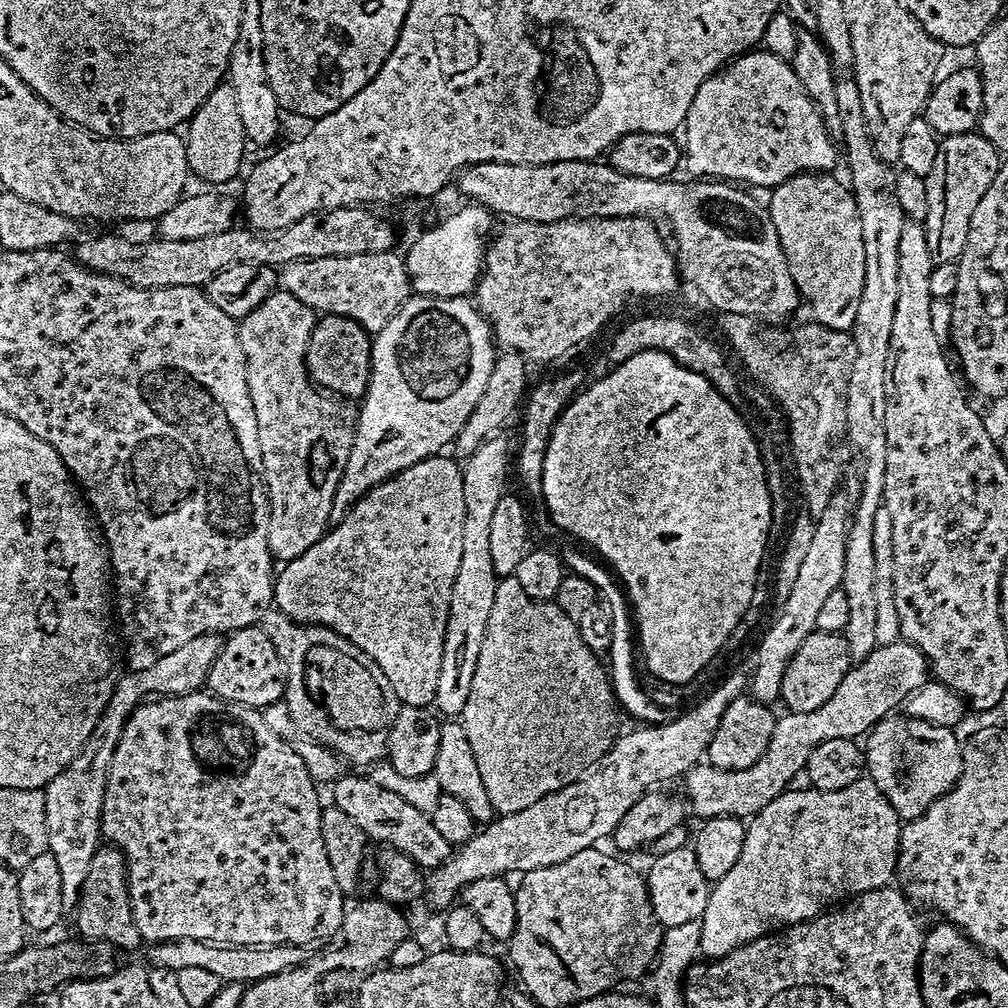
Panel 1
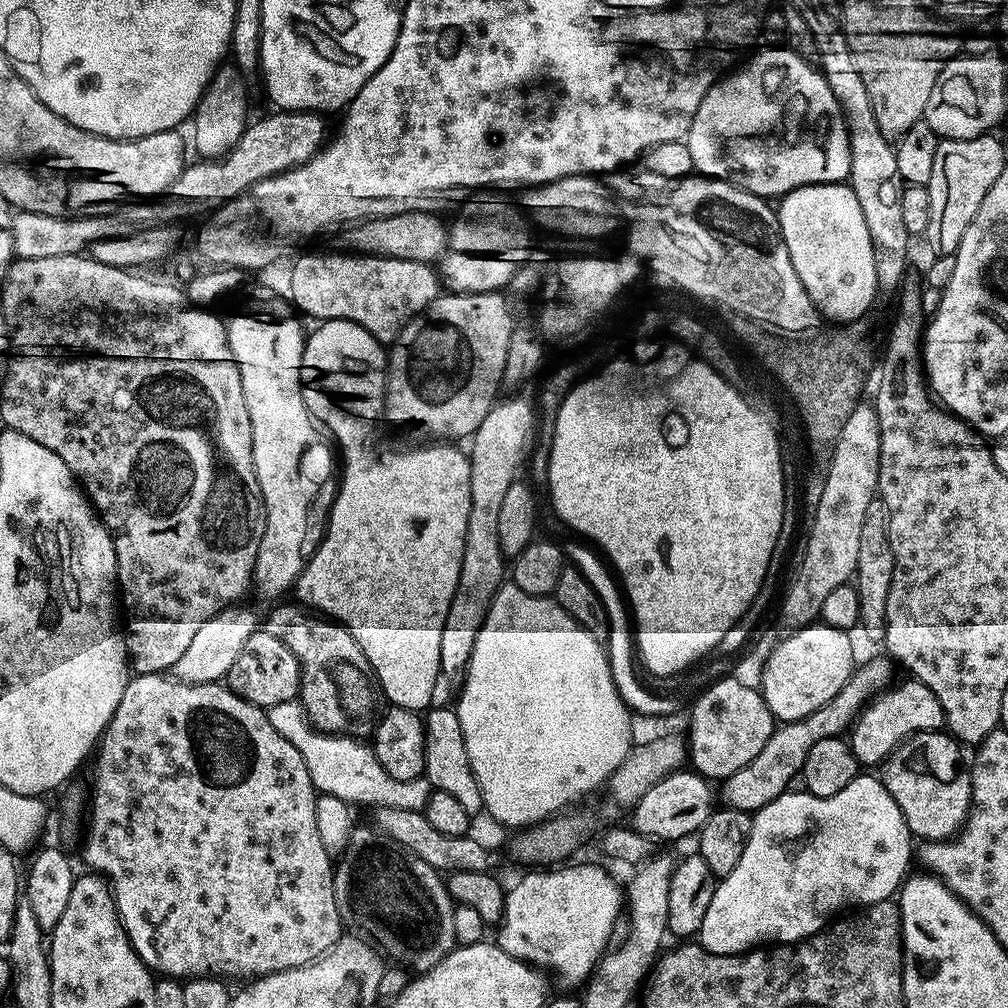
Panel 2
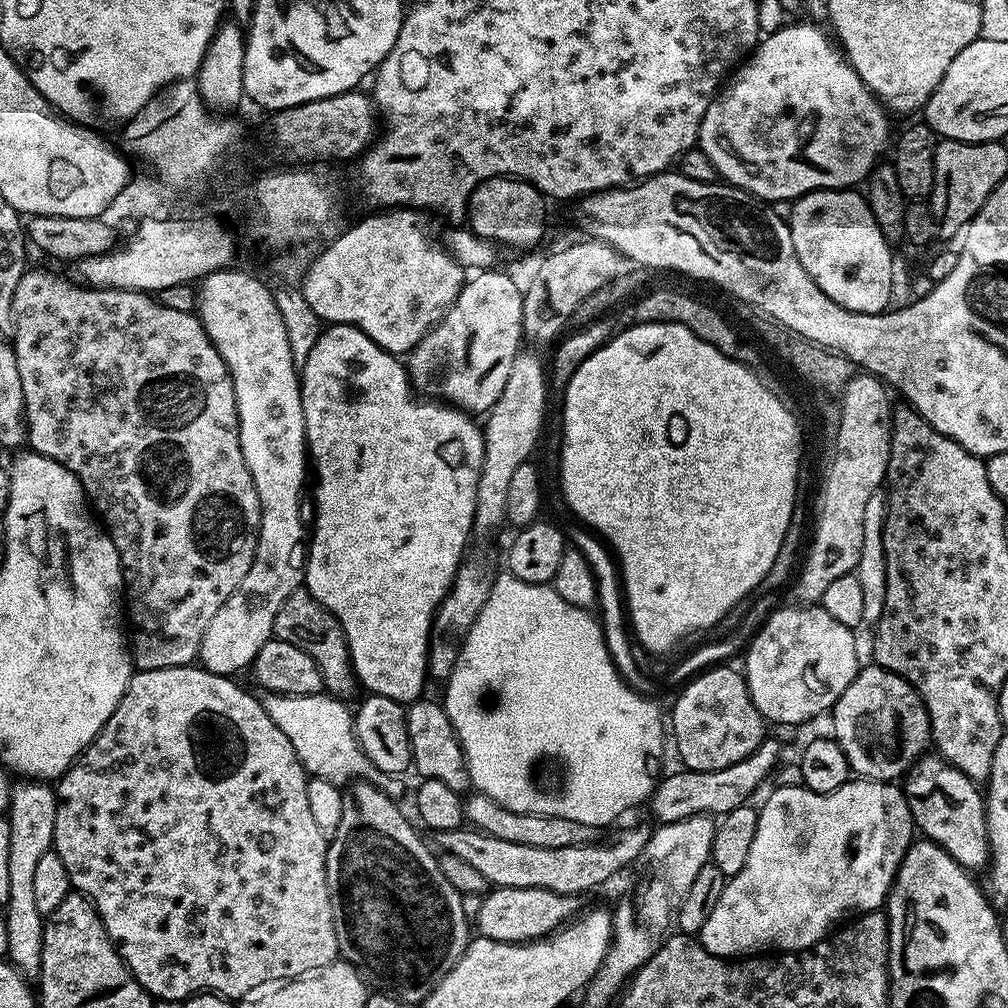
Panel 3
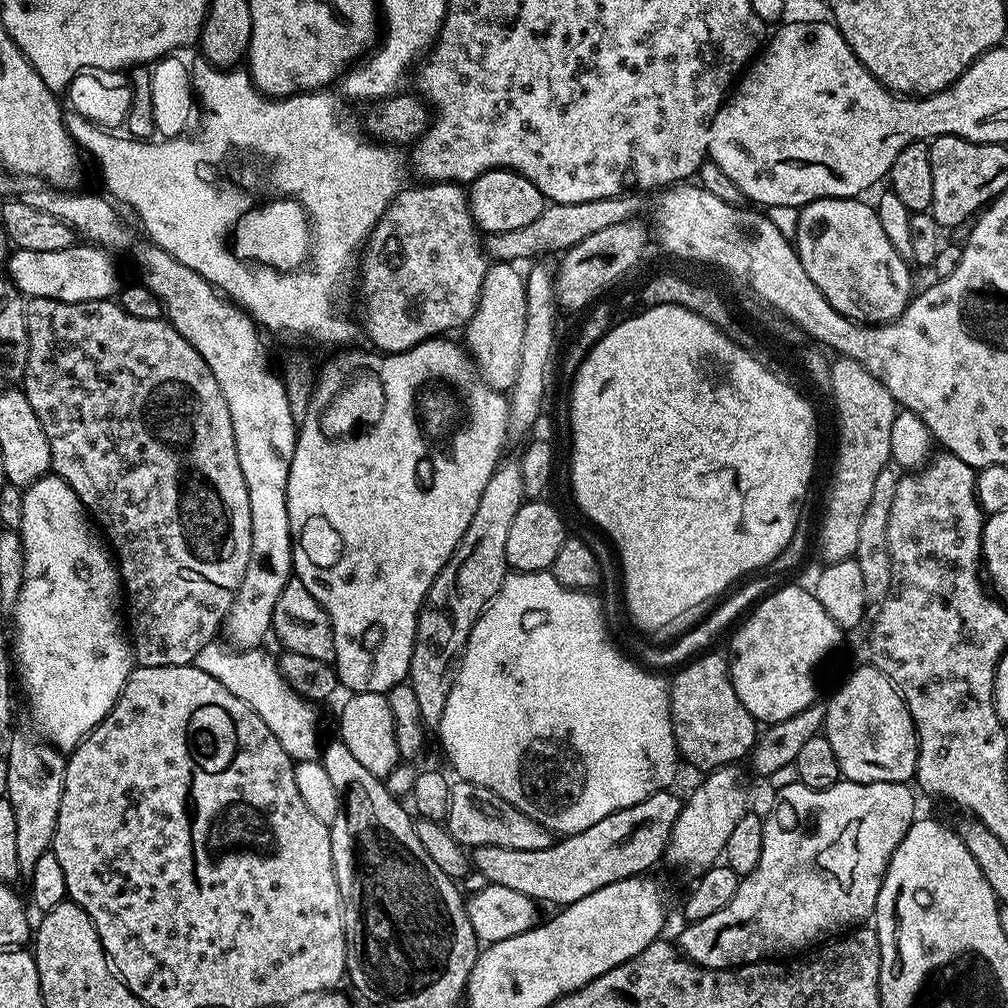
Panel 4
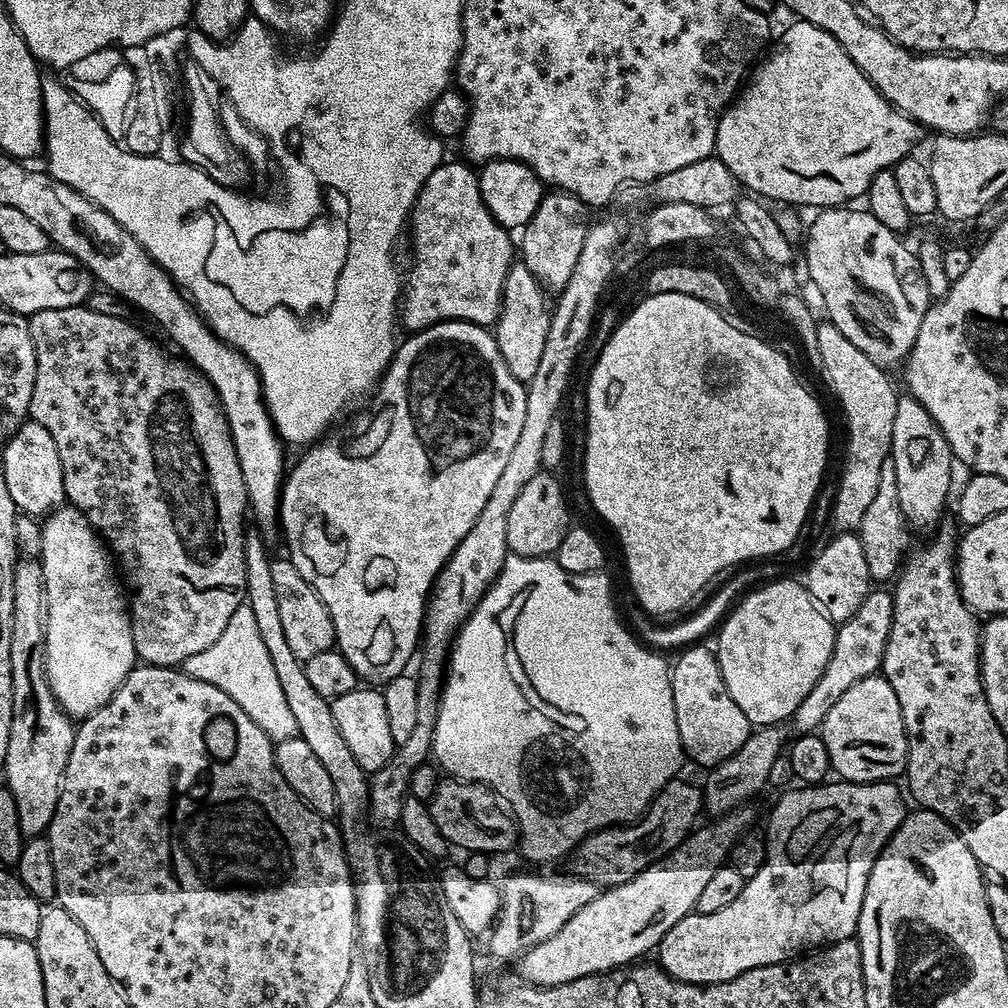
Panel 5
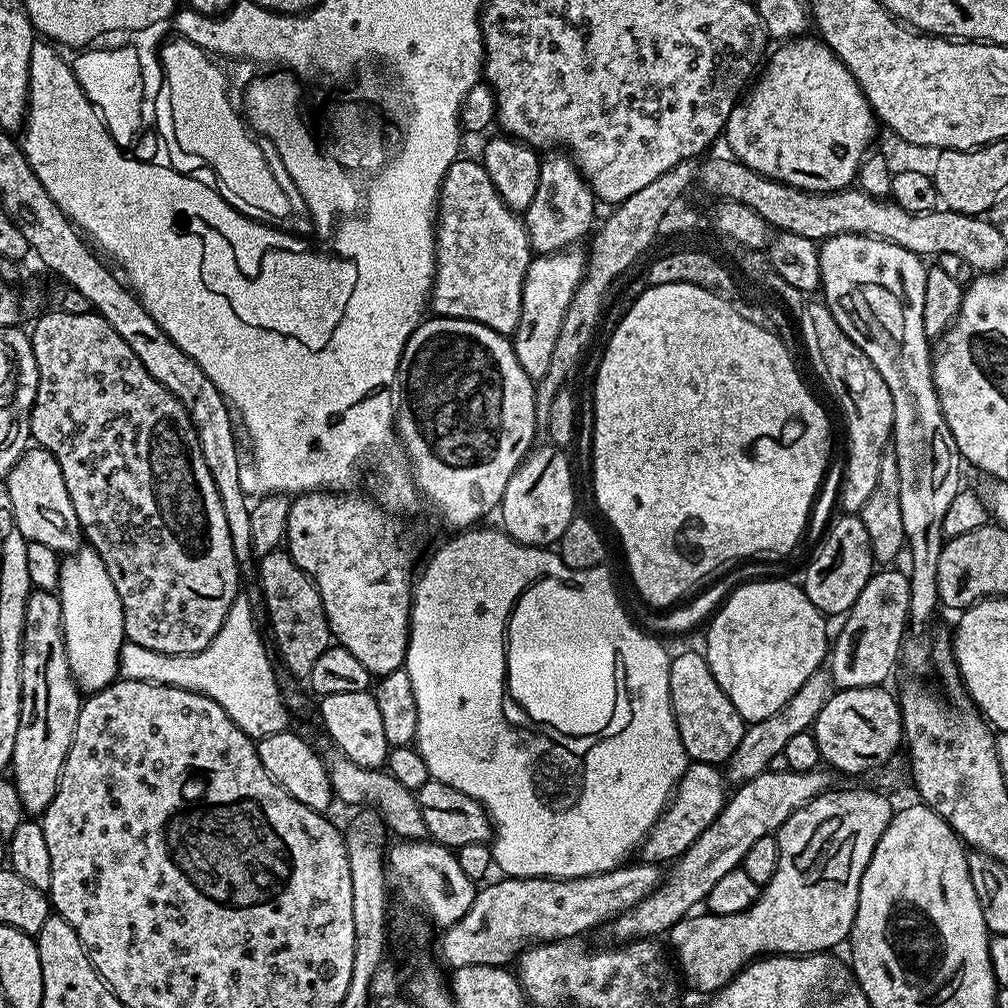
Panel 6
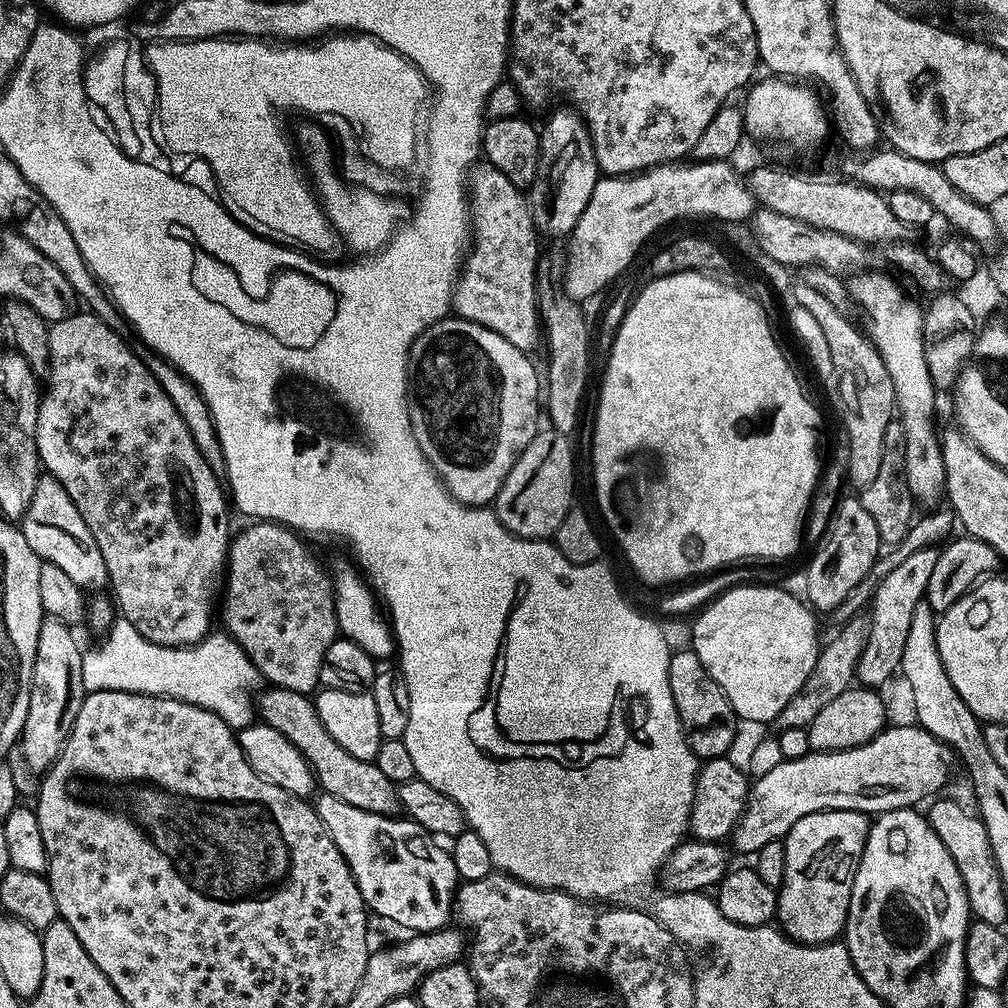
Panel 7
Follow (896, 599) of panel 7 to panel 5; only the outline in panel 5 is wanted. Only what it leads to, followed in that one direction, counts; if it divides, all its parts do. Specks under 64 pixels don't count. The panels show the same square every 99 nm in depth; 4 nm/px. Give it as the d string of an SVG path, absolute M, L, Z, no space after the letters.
M872 590L862 602L862 606L858 606L858 610L854 610L854 614L850 614L850 618L836 628L834 650L830 654L830 662L826 662L826 670L822 670L822 678L818 678L818 682L814 682L814 690L810 690L810 694L806 694L806 698L802 698L802 706L798 706L798 710L791 718L791 727L796 727L797 733L816 732L823 725L826 714L830 714L834 702L838 702L838 698L842 698L842 694L846 694L846 690L850 690L850 686L854 686L854 682L862 682L862 678L870 678L881 671L880 663L886 654L886 638L890 638L893 618L894 602L891 591L876 592L876 590Z

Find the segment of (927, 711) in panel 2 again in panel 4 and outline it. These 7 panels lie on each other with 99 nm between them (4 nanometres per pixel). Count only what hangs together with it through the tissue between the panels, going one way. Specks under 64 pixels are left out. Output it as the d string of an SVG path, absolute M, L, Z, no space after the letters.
M871 666L865 668L856 668L844 680L844 685L833 694L829 700L826 700L826 707L824 710L824 727L822 729L823 735L828 737L830 746L834 746L834 755L838 758L838 766L840 767L840 774L843 779L853 780L855 784L873 784L874 782L894 782L895 784L908 784L909 781L915 777L916 774L916 759L918 758L918 750L920 743L916 737L916 726L912 721L912 715L908 709L908 704L900 695L900 689L892 683L892 679L886 674L882 674L882 670Z

